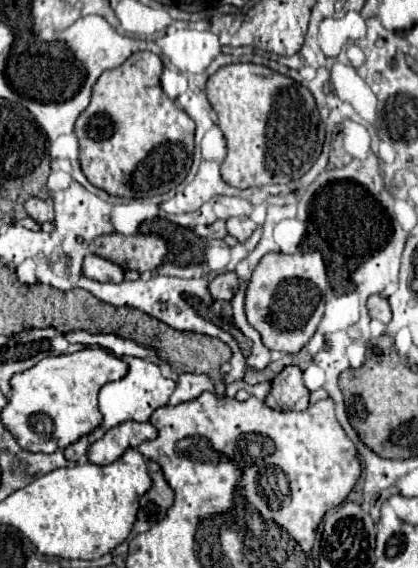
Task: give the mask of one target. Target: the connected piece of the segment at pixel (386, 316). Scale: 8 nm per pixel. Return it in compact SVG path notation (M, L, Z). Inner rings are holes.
M379 294L369 296L369 300L367 300L367 310L369 310L369 316L371 316L371 318L377 318L377 320L381 320L381 322L385 322L385 324L391 320L389 302L387 302L383 296L379 296Z

